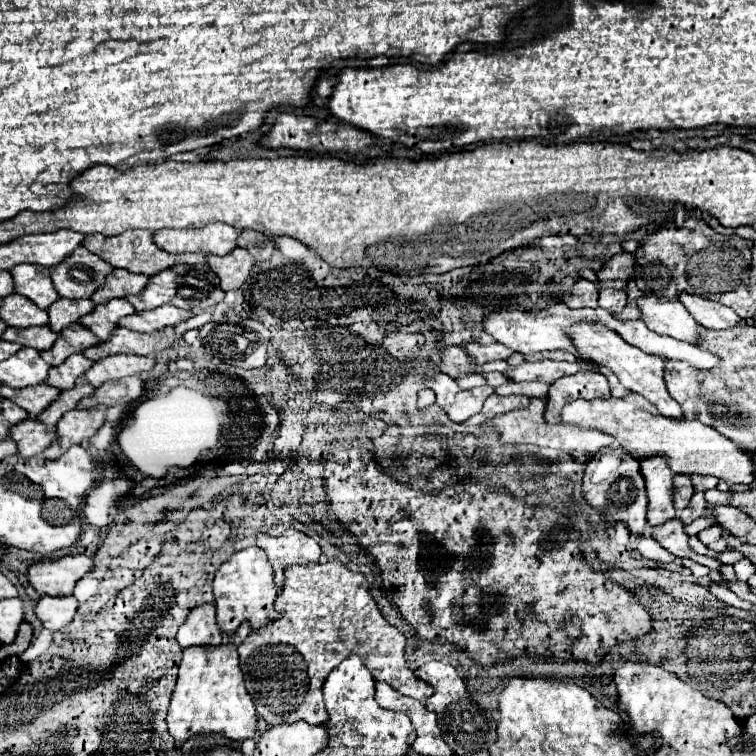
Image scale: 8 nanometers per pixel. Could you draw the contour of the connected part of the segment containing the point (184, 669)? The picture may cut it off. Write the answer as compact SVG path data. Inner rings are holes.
M242 622L236 634L212 650L188 648L178 670L178 682L168 708L168 730L176 742L186 742L196 734L222 734L228 740L242 742L256 736L254 702L244 688L244 676L238 664L238 646L250 634L250 624Z

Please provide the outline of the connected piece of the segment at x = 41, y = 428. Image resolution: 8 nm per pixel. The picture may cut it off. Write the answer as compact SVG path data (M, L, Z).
M26 418L24 422L12 426L8 430L8 436L16 442L18 454L22 458L32 458L48 448L48 442L52 442L54 438L54 428L32 418Z

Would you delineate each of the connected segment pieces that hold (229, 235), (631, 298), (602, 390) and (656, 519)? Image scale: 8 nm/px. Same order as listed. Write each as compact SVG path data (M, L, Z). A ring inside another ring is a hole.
M208 224L204 228L184 228L184 230L156 230L154 244L170 254L200 252L204 256L216 254L224 256L236 248L238 230L228 224Z
M628 280L624 292L628 294L628 302L636 302L642 312L642 322L654 330L656 334L666 334L676 340L684 340L690 344L696 344L696 326L698 322L684 310L684 304L680 300L668 300L668 298L656 298L652 292L642 292L636 288L634 280Z
M578 372L574 376L564 376L550 384L546 396L546 412L544 420L548 424L556 424L556 414L560 414L562 406L576 398L608 398L608 380L602 374Z
M660 456L644 458L640 462L640 472L646 480L646 492L648 492L648 514L646 514L648 524L660 526L676 518L676 510L672 506L674 474L668 470L666 460Z

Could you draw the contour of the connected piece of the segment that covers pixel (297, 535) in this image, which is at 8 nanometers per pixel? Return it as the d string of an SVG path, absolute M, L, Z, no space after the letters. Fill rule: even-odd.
M288 528L278 538L268 536L268 534L258 534L256 546L266 552L266 556L274 568L274 580L276 580L278 588L284 586L284 568L288 564L306 566L306 564L320 560L320 546L316 544L316 540L294 528Z

